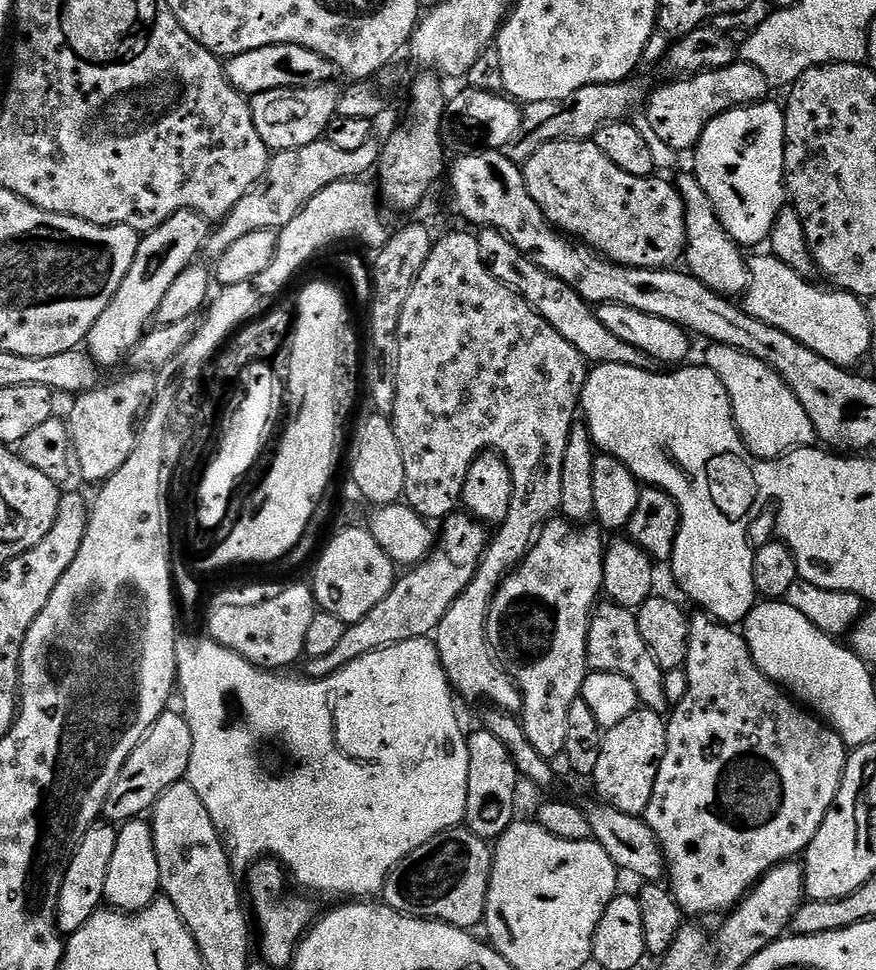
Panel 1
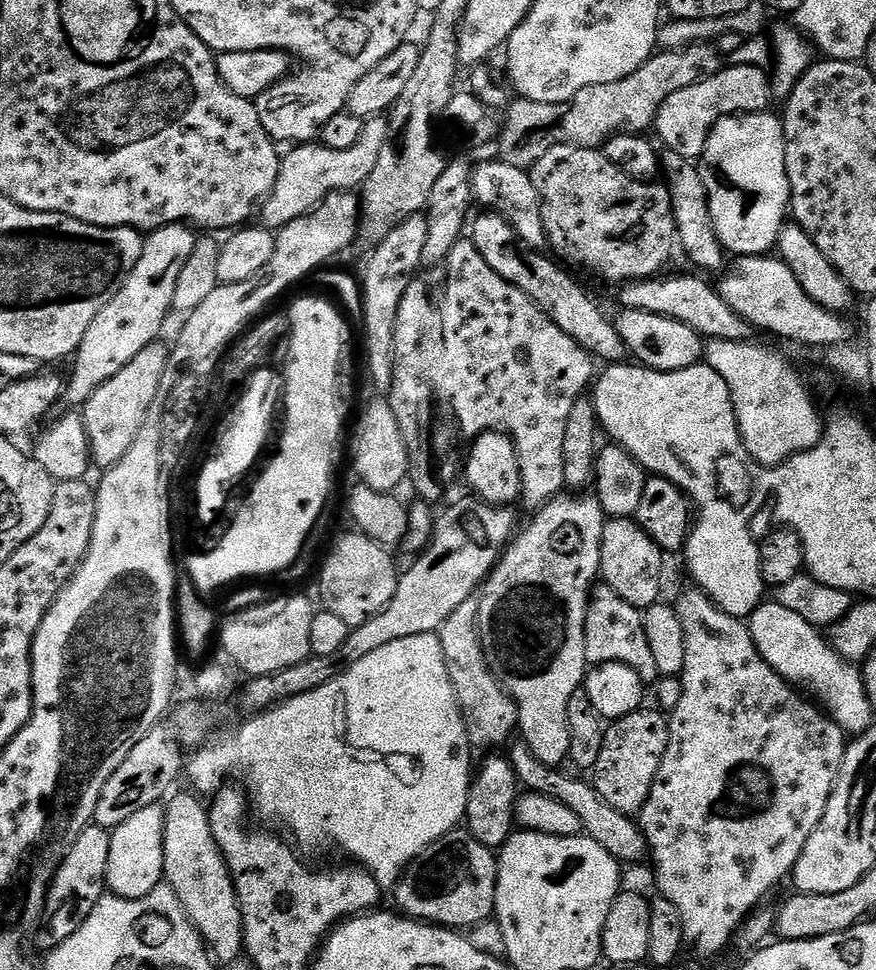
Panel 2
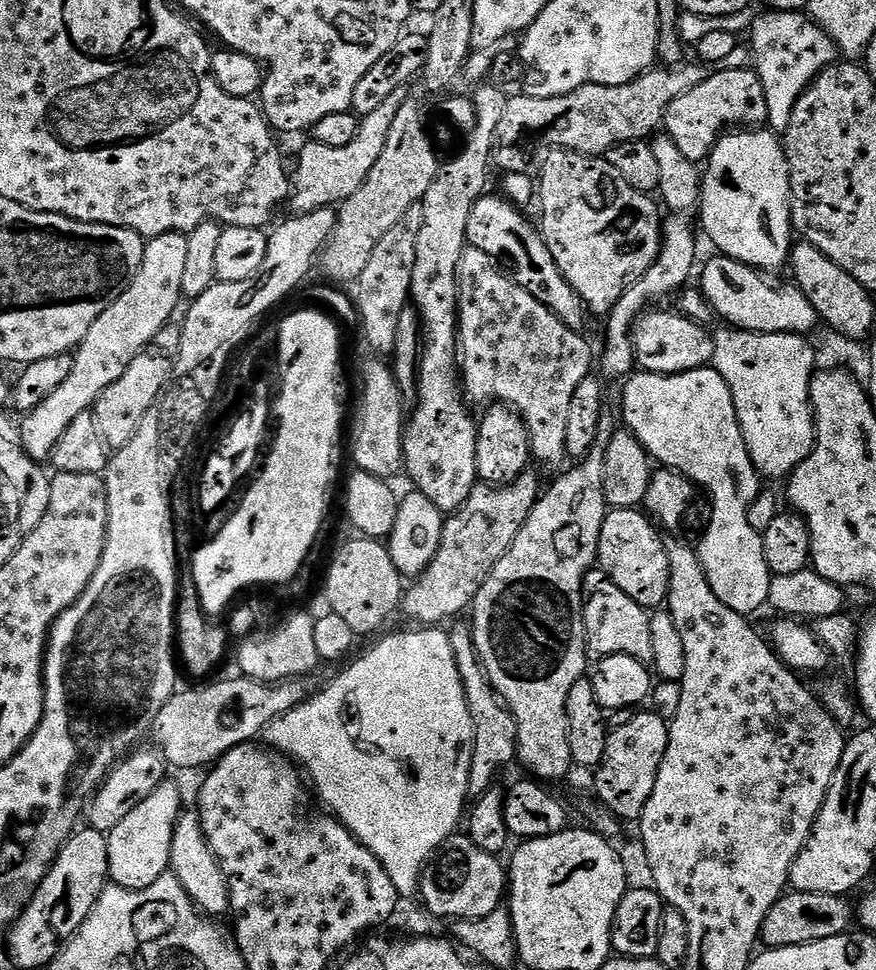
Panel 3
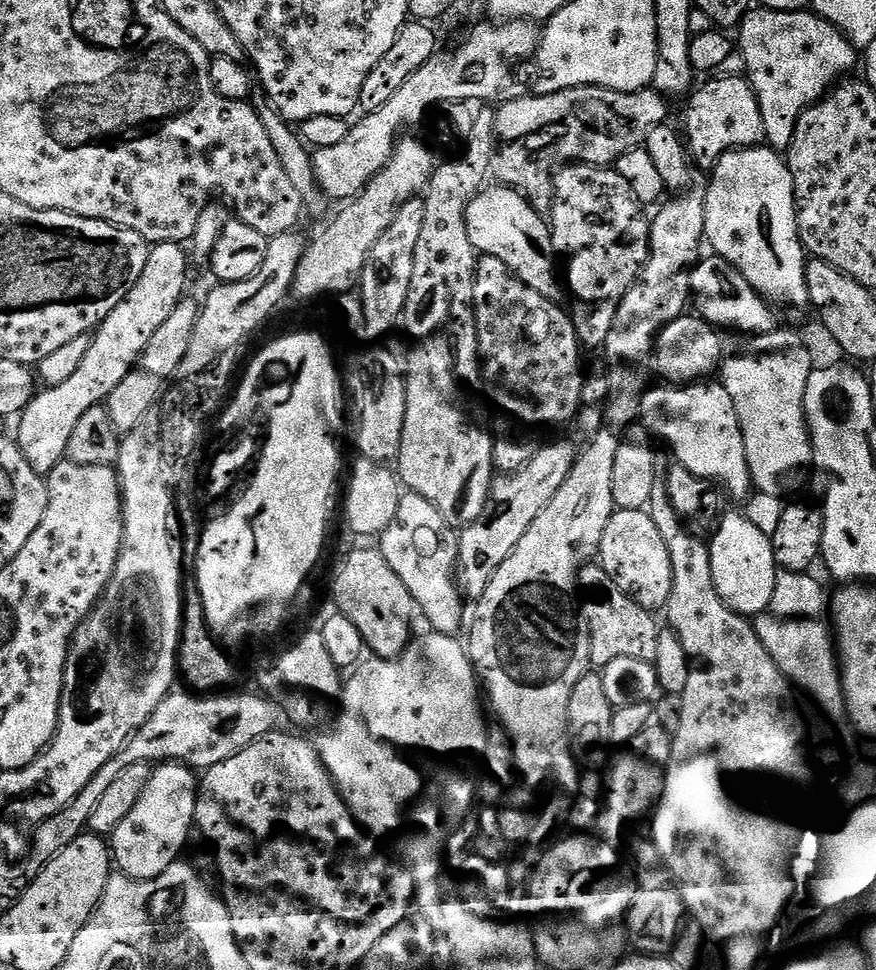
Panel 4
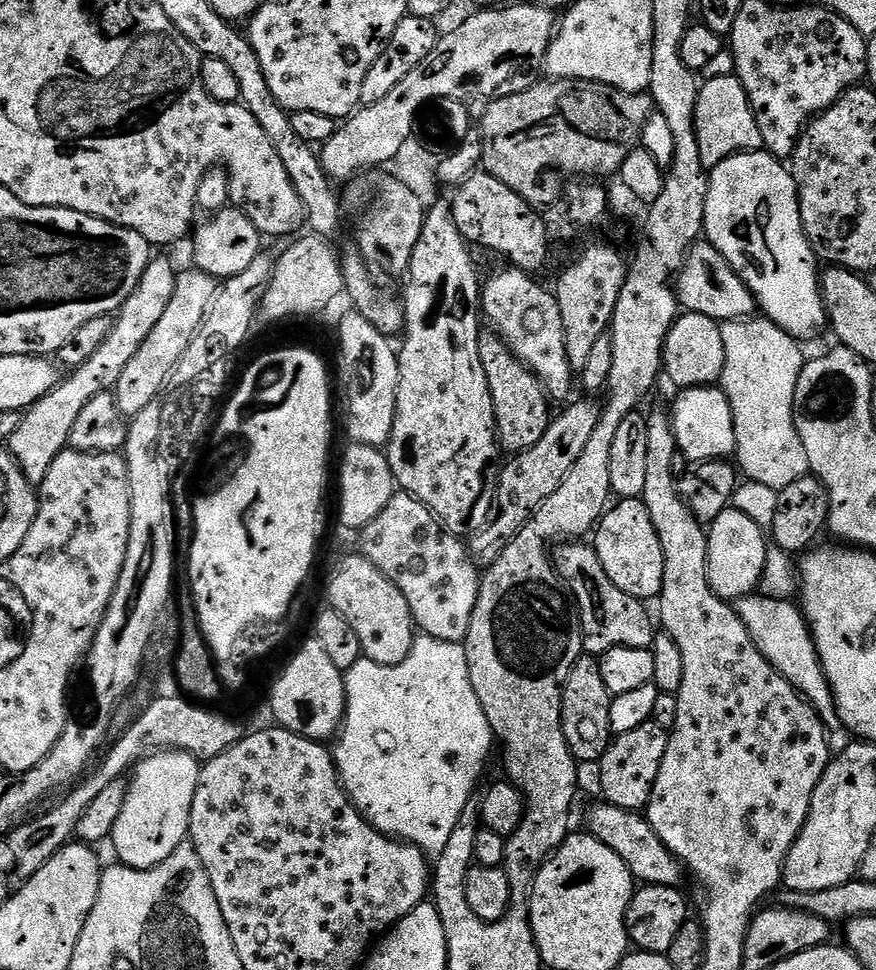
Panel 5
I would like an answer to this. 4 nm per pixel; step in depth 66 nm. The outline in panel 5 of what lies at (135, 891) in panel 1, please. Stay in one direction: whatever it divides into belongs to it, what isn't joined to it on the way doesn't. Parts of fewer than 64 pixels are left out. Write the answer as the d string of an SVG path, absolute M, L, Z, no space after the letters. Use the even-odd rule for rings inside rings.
M156 750L131 769L126 802L122 806L122 814L118 814L118 822L114 822L110 837L110 845L116 851L115 859L119 863L138 870L153 868L166 862L166 858L170 858L170 854L174 854L174 850L189 839L190 806L194 806L194 790L198 790L201 767L201 761L188 752Z

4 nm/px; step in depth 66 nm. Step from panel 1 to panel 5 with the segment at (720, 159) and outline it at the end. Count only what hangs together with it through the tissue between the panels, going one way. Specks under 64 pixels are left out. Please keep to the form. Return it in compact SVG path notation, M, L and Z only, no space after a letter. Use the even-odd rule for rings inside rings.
M740 152L711 169L708 177L708 197L704 215L704 231L707 243L720 251L728 265L746 282L756 299L759 311L779 328L801 342L825 331L828 315L820 299L820 272L818 257L810 246L802 226L802 214L798 202L798 190L791 171L771 152Z

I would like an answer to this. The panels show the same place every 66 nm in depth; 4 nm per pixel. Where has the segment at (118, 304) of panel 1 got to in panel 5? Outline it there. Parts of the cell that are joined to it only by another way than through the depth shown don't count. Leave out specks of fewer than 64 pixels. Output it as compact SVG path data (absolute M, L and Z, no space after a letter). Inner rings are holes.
M166 257L149 259L138 286L134 286L130 298L126 298L126 302L115 313L110 334L106 334L106 342L102 342L102 346L98 346L98 350L90 354L86 363L71 369L66 378L61 379L54 390L50 390L50 394L43 396L21 415L18 430L10 434L6 447L32 485L39 486L42 483L46 474L50 474L50 466L54 466L54 458L58 458L58 454L69 447L70 430L78 419L78 414L82 414L82 406L86 406L90 398L115 389L118 378L122 378L122 370L126 370L130 358L138 354L142 342L150 338L150 330L158 326L166 306L170 306L177 275L178 268Z

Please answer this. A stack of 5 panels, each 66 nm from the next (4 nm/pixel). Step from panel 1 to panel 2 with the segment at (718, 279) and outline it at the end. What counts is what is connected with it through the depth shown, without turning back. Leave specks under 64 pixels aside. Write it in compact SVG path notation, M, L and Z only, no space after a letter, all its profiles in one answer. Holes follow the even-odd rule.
M665 151L662 156L662 180L670 194L672 213L676 219L676 234L679 247L684 247L688 260L701 273L725 271L724 256L726 249L720 245L718 234L712 225L710 218L710 202L706 194L706 182L702 182L702 174L699 167L693 161L682 158L678 154Z

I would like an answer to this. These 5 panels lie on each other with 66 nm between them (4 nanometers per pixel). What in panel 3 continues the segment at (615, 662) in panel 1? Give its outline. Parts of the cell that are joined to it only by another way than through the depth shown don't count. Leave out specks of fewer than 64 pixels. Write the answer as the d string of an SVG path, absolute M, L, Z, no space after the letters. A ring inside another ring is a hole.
M593 570L584 575L584 637L589 661L626 654L630 658L638 658L638 662L651 665L654 658L651 621L649 609L634 602L634 599L620 590L604 572Z

